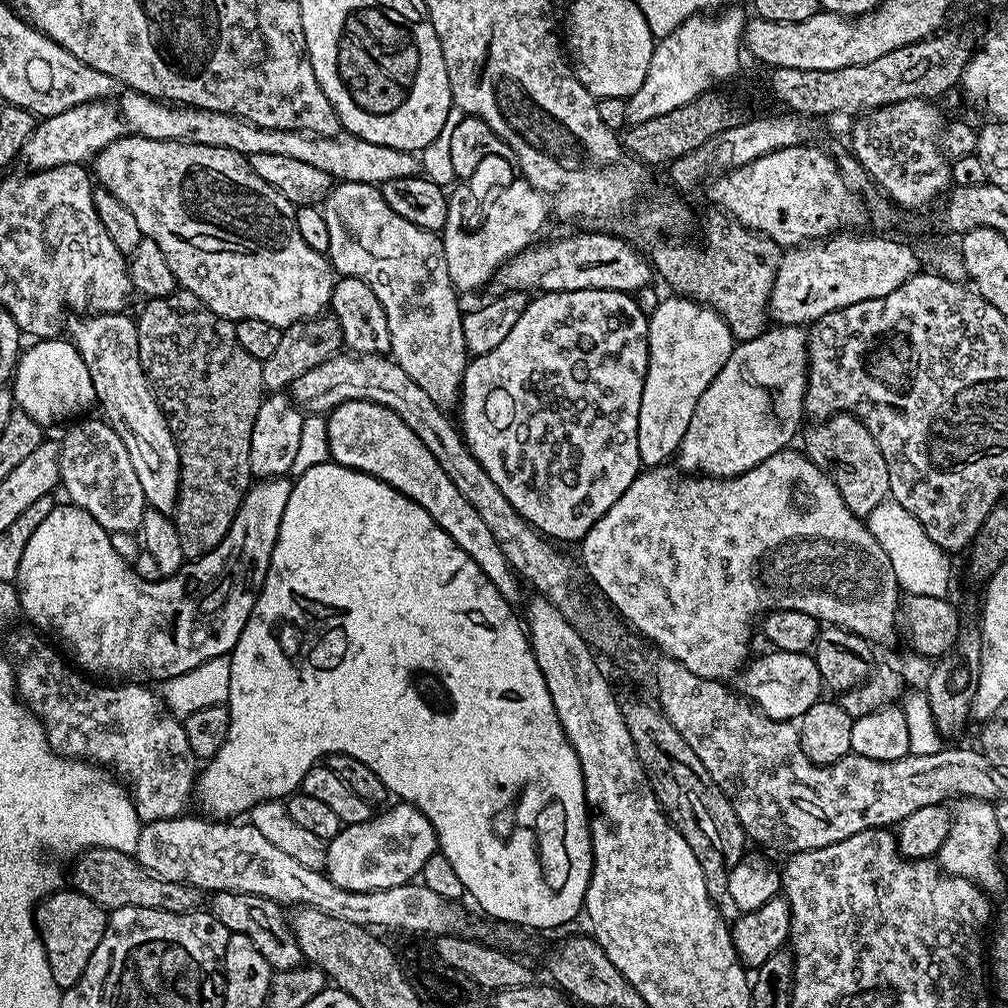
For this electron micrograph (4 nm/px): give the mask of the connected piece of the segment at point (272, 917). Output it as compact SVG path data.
M218 892L211 900L210 911L218 918L218 922L222 922L222 926L226 926L229 933L246 934L246 938L254 942L262 958L266 958L268 965L276 972L301 967L302 955L298 938L292 933L289 917L281 905L249 892Z

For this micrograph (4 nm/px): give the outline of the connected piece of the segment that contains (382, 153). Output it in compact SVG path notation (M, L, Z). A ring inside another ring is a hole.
M131 90L123 94L125 96L118 101L119 113L123 123L127 127L129 124L132 127L129 129L137 136L155 140L180 140L184 144L218 146L247 157L254 154L282 154L286 158L298 158L298 162L306 162L318 170L326 170L326 174L336 182L362 182L379 186L390 182L390 178L410 178L421 171L417 153L399 152L390 146L378 146L351 134L314 136L311 132L263 128L254 122L243 120L233 112L177 106L175 103Z

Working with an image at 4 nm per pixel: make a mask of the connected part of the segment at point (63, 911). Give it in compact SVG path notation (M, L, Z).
M61 890L58 892L53 892L52 895L48 896L45 900L40 901L40 905L36 907L36 929L40 931L40 937L44 943L44 948L46 949L46 958L50 962L50 974L54 974L54 982L61 990L65 988L76 988L80 984L80 976L84 972L88 971L89 964L92 963L92 955L94 950L98 950L98 942L102 942L102 934L108 928L108 917L109 913L102 906L98 906L90 898L86 898L80 892L75 890Z

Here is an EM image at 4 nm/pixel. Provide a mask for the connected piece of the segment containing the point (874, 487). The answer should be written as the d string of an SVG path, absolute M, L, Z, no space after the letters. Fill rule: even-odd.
M838 412L813 425L813 428L805 427L802 432L804 455L814 462L814 466L828 473L834 486L838 486L838 494L842 494L842 502L850 506L854 515L868 517L874 506L890 496L890 470L874 434L870 434L870 430L866 430L866 426L851 412Z

